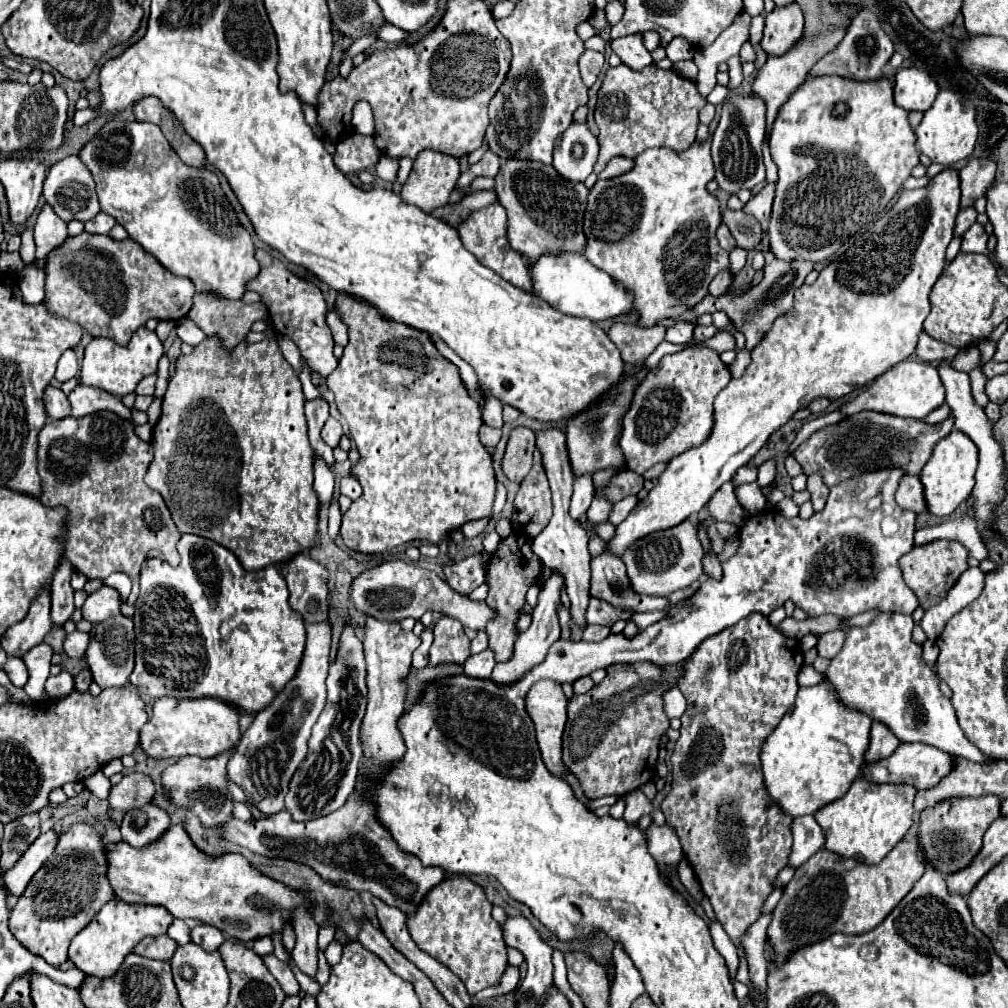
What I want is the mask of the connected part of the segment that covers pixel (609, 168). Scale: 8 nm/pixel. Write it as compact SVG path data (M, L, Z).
M614 157L598 177L600 177L600 179L610 179L610 177L616 177L616 175L624 175L624 173L630 171L632 167L634 167L634 161L632 161L632 159Z

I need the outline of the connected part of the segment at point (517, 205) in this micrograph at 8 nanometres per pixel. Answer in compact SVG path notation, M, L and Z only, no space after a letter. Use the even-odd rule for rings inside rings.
M508 159L504 165L500 165L500 171L494 177L494 181L496 181L494 191L498 195L498 203L508 213L508 243L514 251L530 259L536 259L546 251L584 251L586 237L582 231L582 219L588 195L584 183L572 183L560 177L552 165L548 167L536 161L520 161L520 159Z

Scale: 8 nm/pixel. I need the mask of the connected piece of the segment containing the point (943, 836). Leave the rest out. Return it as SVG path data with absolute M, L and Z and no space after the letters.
M992 795L960 801L942 801L932 809L924 809L924 813L920 813L918 841L924 847L928 863L936 865L936 869L940 869L944 875L966 867L972 861L972 857L976 857L976 853L980 851L986 829L998 817L1000 817L1000 799Z

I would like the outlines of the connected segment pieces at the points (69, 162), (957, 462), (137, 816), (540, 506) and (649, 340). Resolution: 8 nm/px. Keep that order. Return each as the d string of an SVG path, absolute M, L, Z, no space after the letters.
M70 155L62 161L58 161L46 181L44 181L44 191L42 191L44 199L54 207L56 215L62 219L62 221L72 221L72 219L78 219L78 221L88 221L92 217L96 217L100 213L100 201L98 201L98 191L96 191L96 183L92 179L92 173L90 169L80 161L78 155Z
M954 429L948 437L944 437L934 447L934 453L928 459L928 463L924 465L922 475L920 475L920 481L924 485L924 495L926 495L926 501L928 501L928 509L930 509L932 515L946 517L960 503L964 503L970 497L976 467L978 467L978 449L972 443L972 439L962 431Z
M148 803L140 809L132 809L122 821L122 839L132 847L144 847L156 841L170 827L170 817L164 809Z
M536 449L532 471L520 483L520 489L514 499L512 521L516 521L518 525L538 521L546 527L550 519L552 519L552 491L542 467L542 455Z
M614 323L608 331L608 337L618 347L622 361L626 365L636 365L646 361L646 357L656 349L658 343L664 341L666 327L654 325L652 329L640 329L630 323Z

